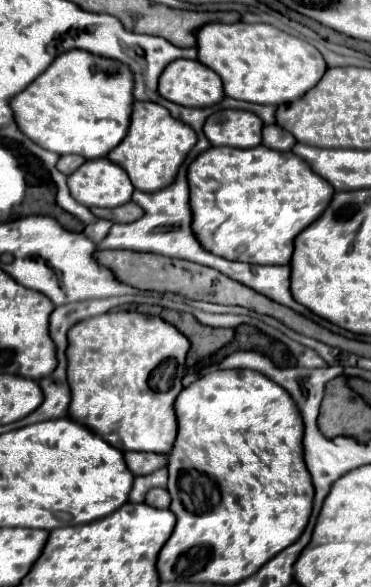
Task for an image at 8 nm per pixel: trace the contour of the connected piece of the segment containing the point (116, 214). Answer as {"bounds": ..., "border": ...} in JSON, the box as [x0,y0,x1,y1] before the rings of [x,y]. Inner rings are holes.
{"bounds":[90,202,142,222],"border":[[[134,202],[116,206],[116,208],[90,208],[90,210],[98,218],[106,218],[110,222],[134,222],[134,220],[138,220],[142,216],[142,210]]]}

